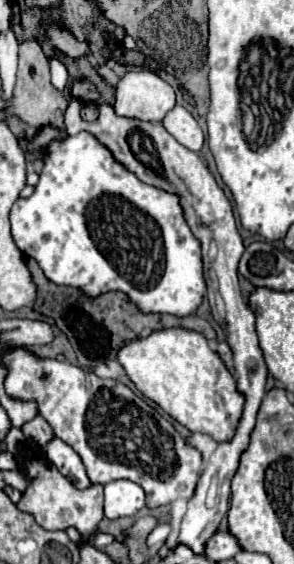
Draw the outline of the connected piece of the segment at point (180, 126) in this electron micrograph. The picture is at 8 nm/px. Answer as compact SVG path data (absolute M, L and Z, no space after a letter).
M180 105L170 110L162 121L164 128L188 149L194 153L202 151L204 133L194 117Z

